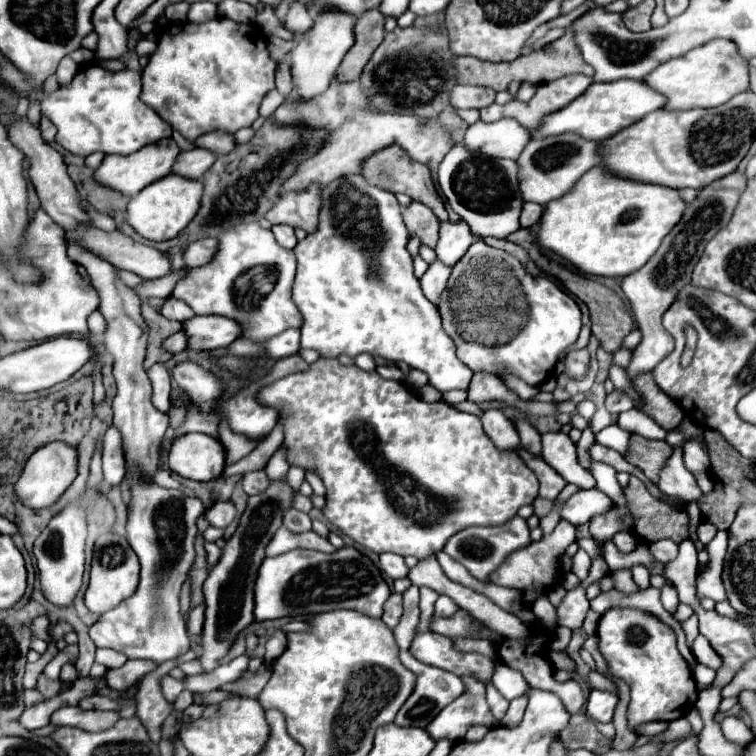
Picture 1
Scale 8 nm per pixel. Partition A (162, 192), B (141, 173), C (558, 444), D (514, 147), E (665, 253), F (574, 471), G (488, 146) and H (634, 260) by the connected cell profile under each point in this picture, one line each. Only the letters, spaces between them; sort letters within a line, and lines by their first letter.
A
B
C F
D G
E
H

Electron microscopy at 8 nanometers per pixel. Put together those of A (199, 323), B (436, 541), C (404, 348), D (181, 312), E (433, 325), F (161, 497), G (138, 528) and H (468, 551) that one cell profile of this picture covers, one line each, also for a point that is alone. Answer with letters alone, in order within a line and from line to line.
A
B
C E
D
F G
H

